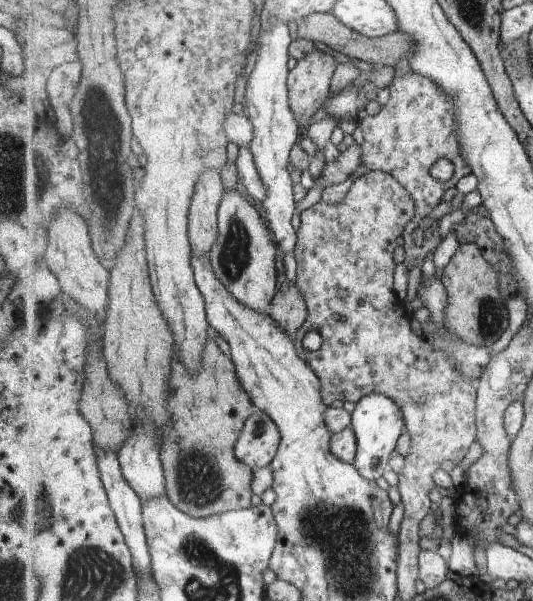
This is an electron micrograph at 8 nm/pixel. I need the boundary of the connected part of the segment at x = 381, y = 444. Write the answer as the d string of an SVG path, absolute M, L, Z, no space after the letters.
M369 394L361 398L352 413L352 425L356 433L358 452L352 463L367 479L381 479L385 469L390 467L392 454L397 447L397 439L403 435L406 423L404 412L393 398L385 394Z

